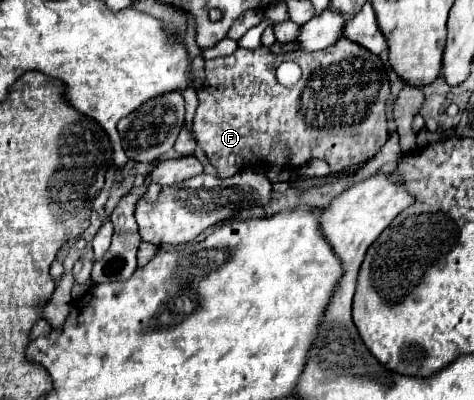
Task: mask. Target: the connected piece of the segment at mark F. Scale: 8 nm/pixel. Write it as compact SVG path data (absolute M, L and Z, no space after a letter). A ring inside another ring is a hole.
M346 37L322 51L298 49L286 55L276 55L266 47L254 51L240 47L228 57L206 61L206 81L198 95L192 131L210 163L216 167L218 177L230 177L250 165L262 167L276 163L282 167L300 167L310 159L324 159L330 171L338 173L352 165L362 165L388 141L388 99L390 79L382 59ZM288 59L302 67L302 79L294 87L282 87L276 81L276 67Z

